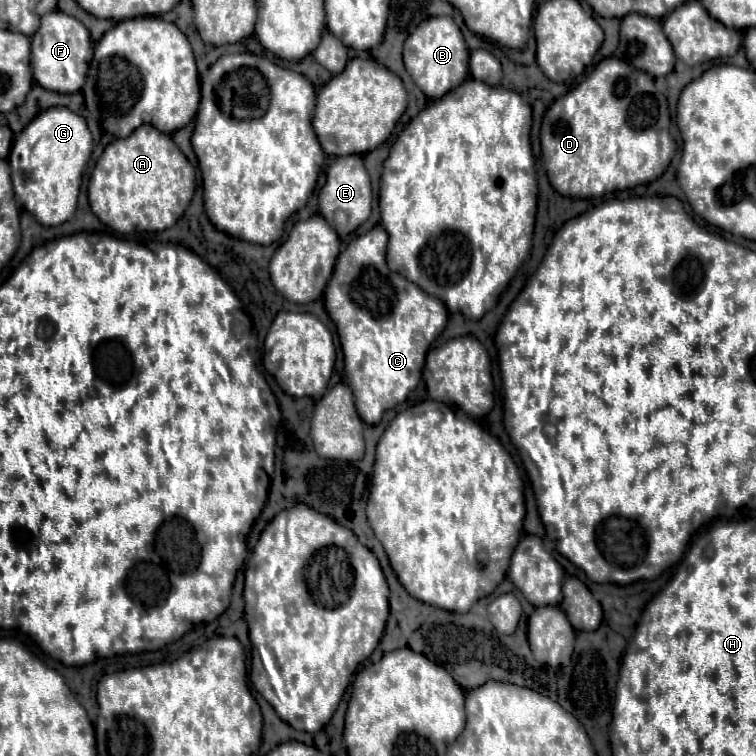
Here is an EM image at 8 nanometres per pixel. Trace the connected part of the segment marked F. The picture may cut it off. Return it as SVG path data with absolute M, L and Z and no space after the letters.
M49 12L43 16L39 30L31 38L31 70L39 86L51 92L79 92L85 84L89 60L93 54L93 44L89 30L73 16L65 12Z

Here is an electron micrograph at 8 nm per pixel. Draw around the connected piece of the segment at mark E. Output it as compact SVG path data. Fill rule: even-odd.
M341 156L337 158L329 170L327 170L327 182L319 192L319 212L321 216L327 220L327 224L331 224L331 228L335 228L335 232L345 238L347 234L351 234L357 226L361 226L369 214L371 214L371 182L369 182L369 174L363 166L363 158L361 156Z

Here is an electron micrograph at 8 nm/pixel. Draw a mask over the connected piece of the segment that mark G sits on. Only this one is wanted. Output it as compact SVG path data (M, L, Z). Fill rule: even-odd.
M61 106L39 112L23 132L15 136L9 156L14 199L18 206L31 212L43 226L67 222L75 214L81 176L91 152L93 138L81 116Z

